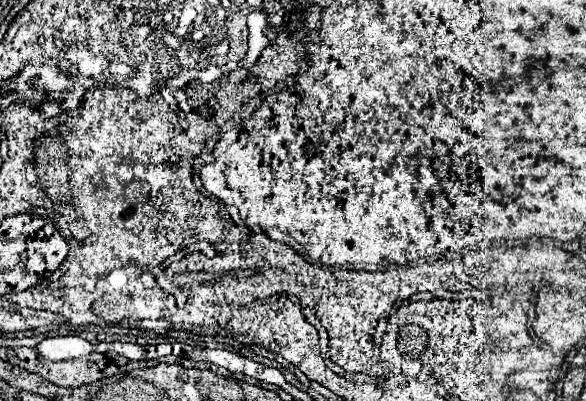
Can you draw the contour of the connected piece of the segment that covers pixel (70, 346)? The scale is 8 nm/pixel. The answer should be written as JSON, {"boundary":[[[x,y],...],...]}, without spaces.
{"boundary":[[[48,337],[36,345],[38,355],[42,355],[48,361],[76,359],[76,357],[92,353],[92,349],[96,349],[98,353],[104,353],[104,351],[108,351],[108,343],[90,345],[82,337]]]}

